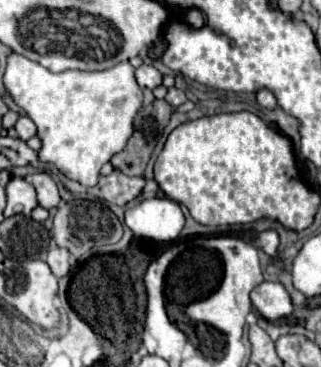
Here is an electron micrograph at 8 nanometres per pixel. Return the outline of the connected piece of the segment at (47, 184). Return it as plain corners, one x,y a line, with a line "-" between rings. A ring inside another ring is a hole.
34,173
30,175
30,183
34,185
36,193
38,193
38,203
44,209
54,209
60,203
60,193
58,193
58,185
54,183
54,179
48,173

